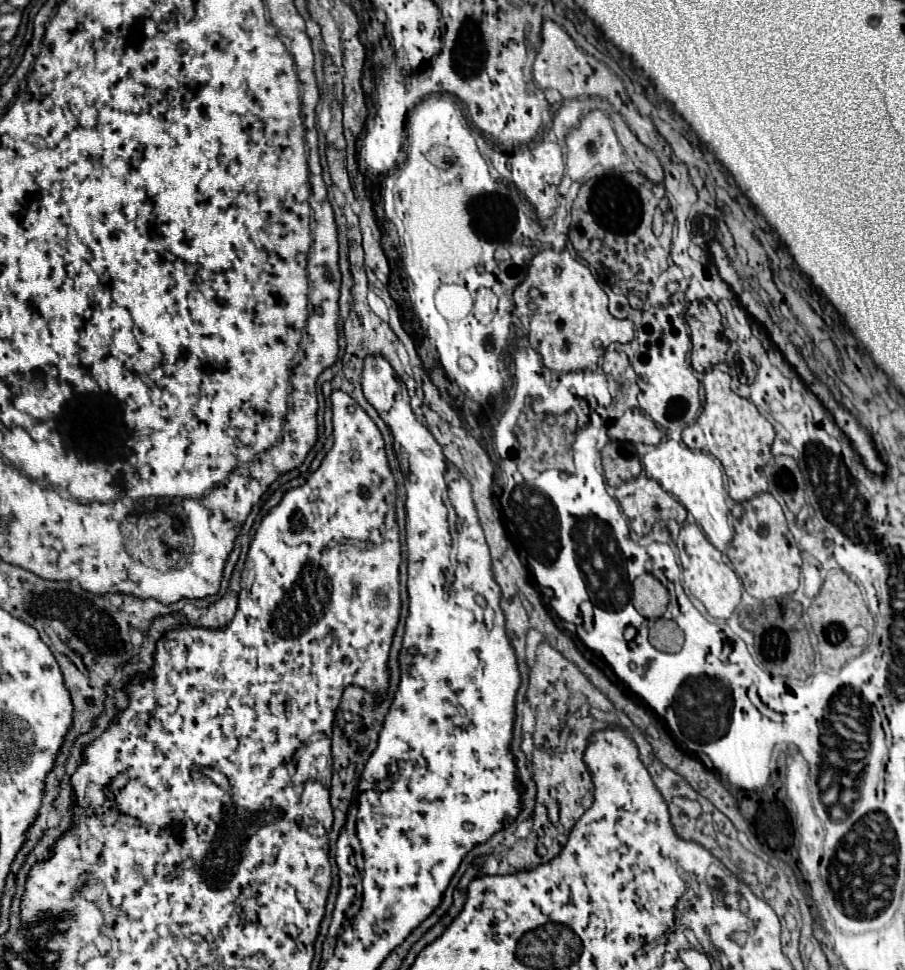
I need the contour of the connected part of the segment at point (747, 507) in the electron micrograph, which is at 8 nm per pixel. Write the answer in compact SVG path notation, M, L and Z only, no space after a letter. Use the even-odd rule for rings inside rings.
M760 493L748 501L736 503L732 507L732 525L734 525L734 539L728 547L728 559L734 571L740 575L746 591L756 599L772 599L772 597L782 597L782 595L791 595L793 599L793 593L800 583L802 557L800 557L800 551L796 547L792 533L788 531L786 517L784 517L780 503L770 493Z

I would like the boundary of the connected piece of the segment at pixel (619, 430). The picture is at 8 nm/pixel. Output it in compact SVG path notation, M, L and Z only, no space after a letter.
M628 409L614 425L610 427L608 435L618 441L630 441L630 443L646 443L646 445L658 445L666 433L646 417L640 409Z

